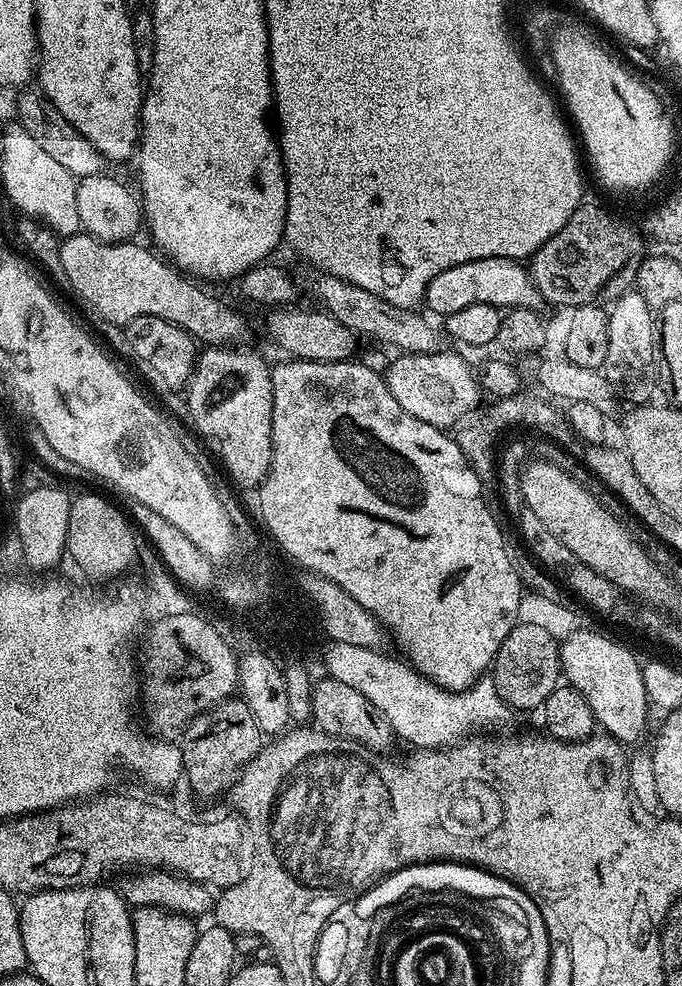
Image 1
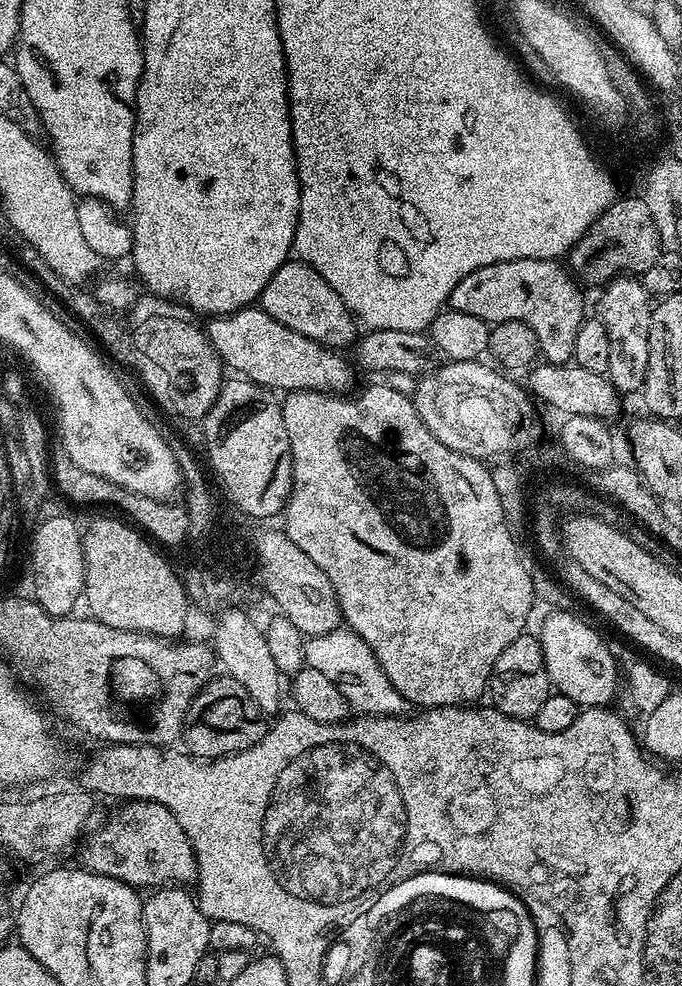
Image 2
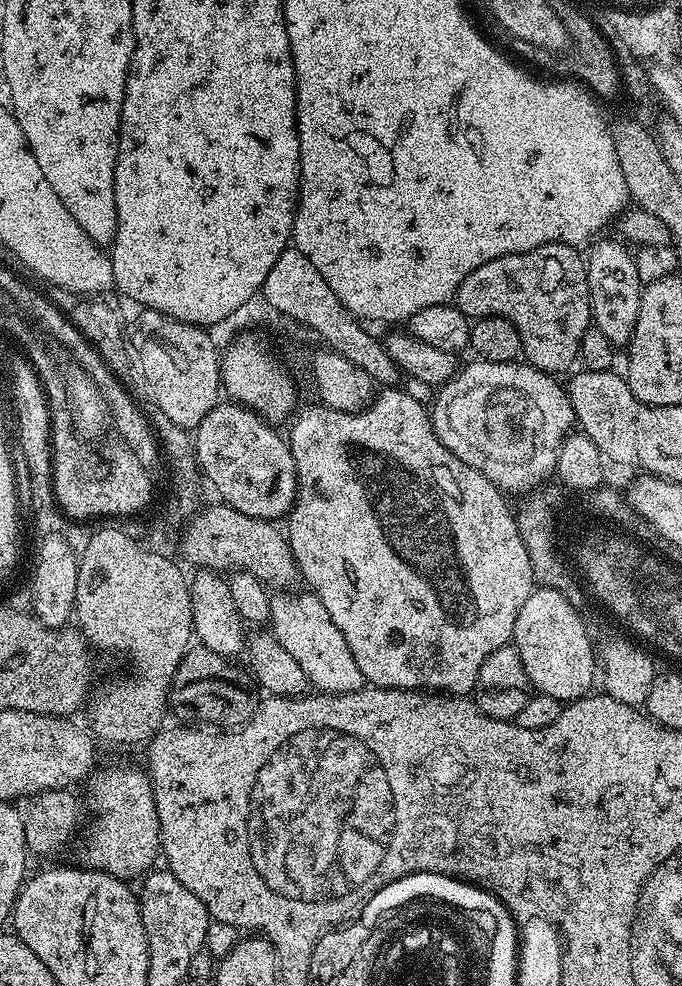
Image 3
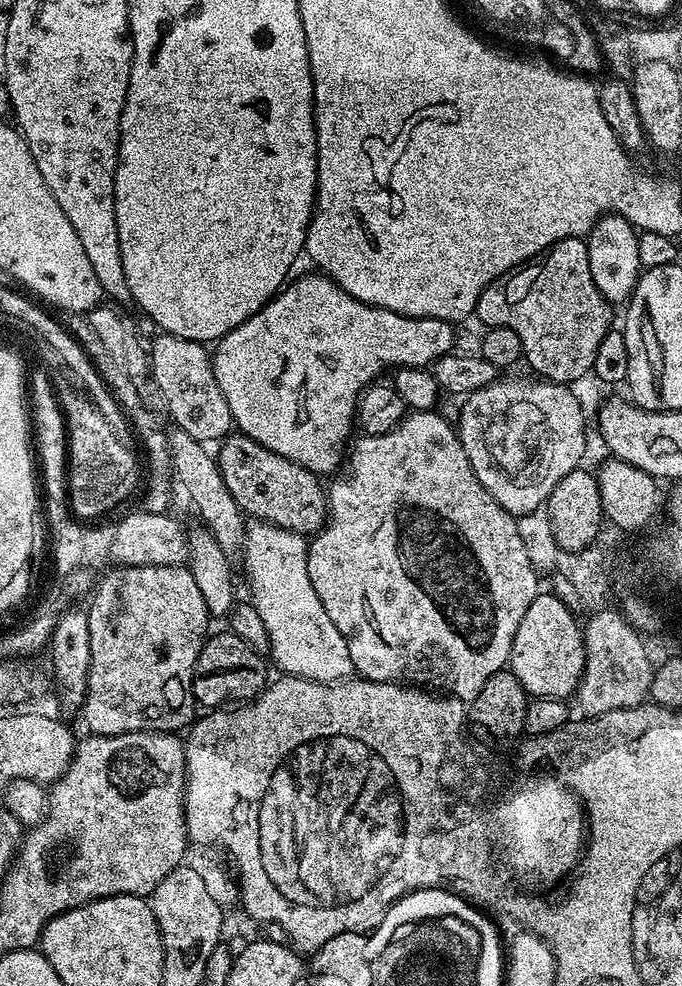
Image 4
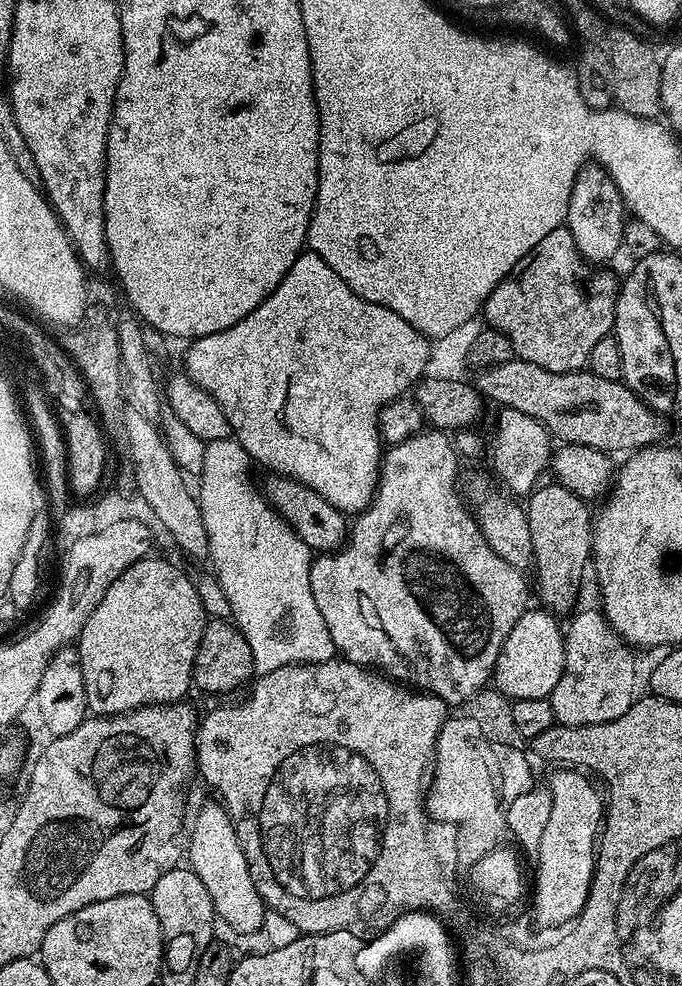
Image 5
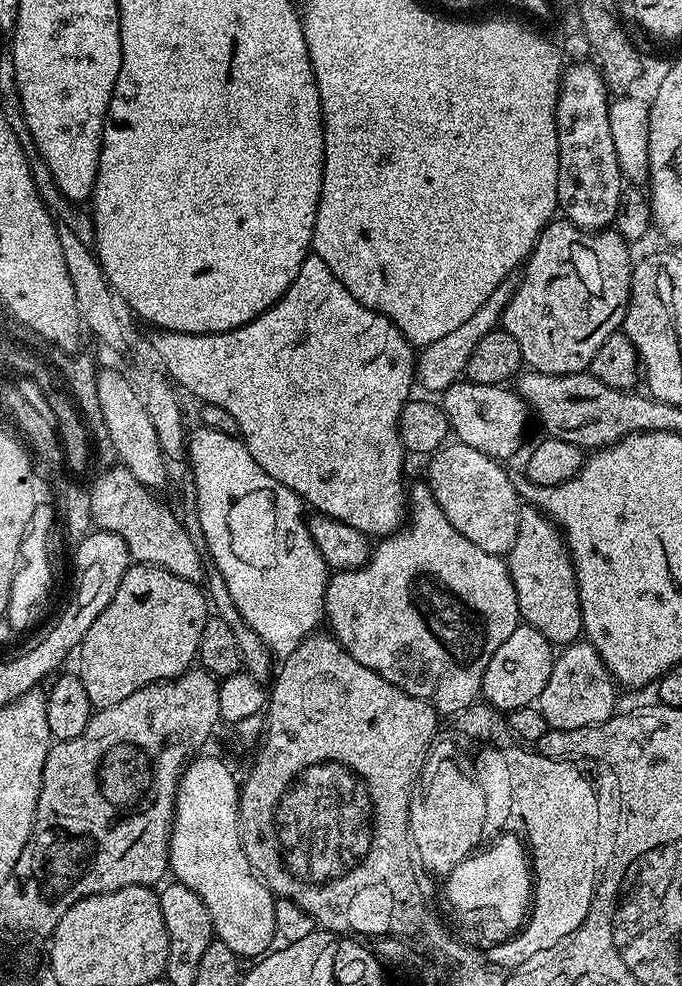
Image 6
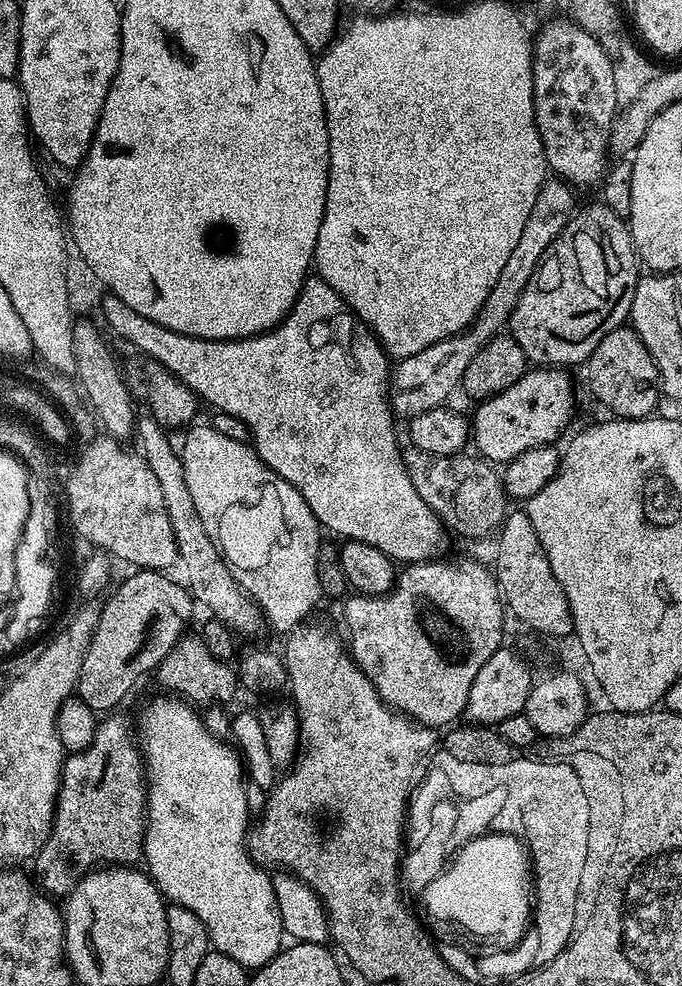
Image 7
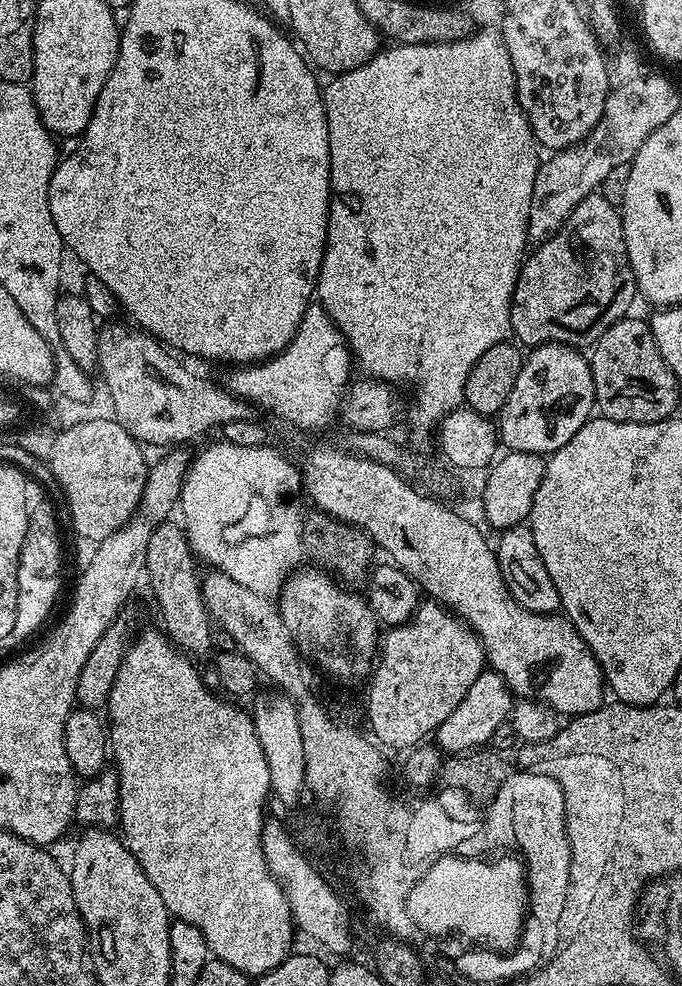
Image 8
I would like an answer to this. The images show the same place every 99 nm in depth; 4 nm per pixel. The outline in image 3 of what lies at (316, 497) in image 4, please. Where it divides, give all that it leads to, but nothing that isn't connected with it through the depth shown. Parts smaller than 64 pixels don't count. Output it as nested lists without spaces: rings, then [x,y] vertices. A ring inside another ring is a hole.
[[[220,402],[194,429],[194,439],[200,469],[218,486],[226,504],[252,518],[276,522],[296,503],[296,463],[287,439],[272,428],[243,404]]]

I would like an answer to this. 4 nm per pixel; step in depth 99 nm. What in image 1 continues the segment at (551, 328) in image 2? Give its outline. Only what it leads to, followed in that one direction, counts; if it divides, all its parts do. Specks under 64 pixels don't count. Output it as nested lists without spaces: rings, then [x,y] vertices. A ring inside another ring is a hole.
[[[478,258],[474,262],[462,262],[458,266],[450,266],[450,270],[442,270],[442,274],[436,274],[434,278],[430,278],[424,291],[422,304],[425,309],[429,308],[427,311],[433,317],[447,318],[458,314],[458,310],[466,310],[466,306],[479,304],[494,306],[501,310],[539,309],[542,299],[540,291],[532,281],[531,271],[521,261],[510,258]]]

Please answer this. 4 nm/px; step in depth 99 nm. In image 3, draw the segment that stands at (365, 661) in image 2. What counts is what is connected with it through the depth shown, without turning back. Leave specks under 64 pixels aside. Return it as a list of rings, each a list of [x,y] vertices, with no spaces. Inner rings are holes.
[[[276,594],[271,597],[270,606],[270,631],[276,640],[302,666],[302,674],[306,674],[309,685],[317,693],[335,694],[338,692],[357,692],[365,687],[366,681],[362,670],[358,668],[358,662],[354,662],[354,654],[350,654],[350,646],[346,646],[346,638],[342,638],[342,630],[330,622],[330,614],[326,614],[326,606],[317,596],[305,594],[305,596],[284,596],[288,594]]]

